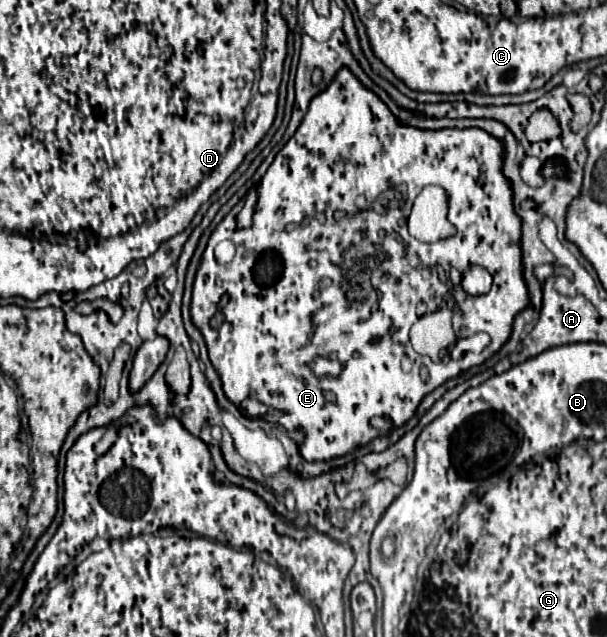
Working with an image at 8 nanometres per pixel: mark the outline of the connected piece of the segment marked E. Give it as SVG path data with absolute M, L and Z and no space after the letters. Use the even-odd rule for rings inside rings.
M341 69L333 83L311 101L299 129L277 153L271 167L259 181L257 189L261 189L261 209L255 205L253 225L247 229L237 229L237 215L244 205L244 201L240 201L211 233L199 271L195 275L191 317L205 337L209 359L213 361L213 367L223 381L225 395L235 405L255 397L259 403L269 407L269 413L263 419L275 421L285 429L305 427L307 437L299 445L299 453L307 461L327 461L347 455L355 447L369 443L379 435L379 431L384 434L392 430L393 425L401 427L413 417L417 405L427 393L443 385L447 379L459 375L461 371L482 364L489 355L499 351L499 347L509 339L515 315L529 305L529 293L521 277L521 219L513 209L513 193L509 181L501 173L501 161L503 143L483 129L421 131L415 127L399 125L387 105L373 91L365 89L357 77L349 73L349 69ZM351 169L357 169L357 173L361 173L361 181L373 189L373 201L379 199L389 187L403 185L405 197L401 205L389 207L384 203L387 213L383 215L371 207L353 209L355 205L345 205L345 215L339 221L329 217L341 211L341 197L345 197L345 193L337 193L337 173L351 173ZM427 185L439 185L449 191L449 219L453 223L457 219L457 235L431 245L418 241L407 231L407 217L415 193ZM277 209L281 209L281 217L297 217L297 213L301 213L303 219L277 221ZM309 213L313 213L313 217L325 217L325 221L305 219ZM223 239L231 239L237 247L237 253L231 263L223 265L221 281L221 265L215 261L213 251ZM357 252L359 257L363 253L361 263L355 261ZM411 255L419 257L417 267L411 267ZM281 261L289 265L289 277L285 277ZM439 265L445 271L451 267L465 271L469 265L483 265L491 275L499 275L497 289L491 287L489 295L473 299L463 293L455 293L459 311L459 315L455 315L455 329L463 331L463 335L471 335L471 331L477 329L491 337L491 343L481 353L467 351L459 359L453 359L450 350L451 359L431 361L429 357L417 355L409 343L409 329L417 317L415 305L425 301L429 309L441 309L445 303L445 293L437 293L441 287L437 273ZM323 277L332 279L332 284L321 288L319 283ZM223 299L225 305L219 307ZM309 301L321 301L321 305L317 305L317 309L309 309ZM219 313L223 313L223 321L217 327L217 323L211 323L211 319L215 319Z

